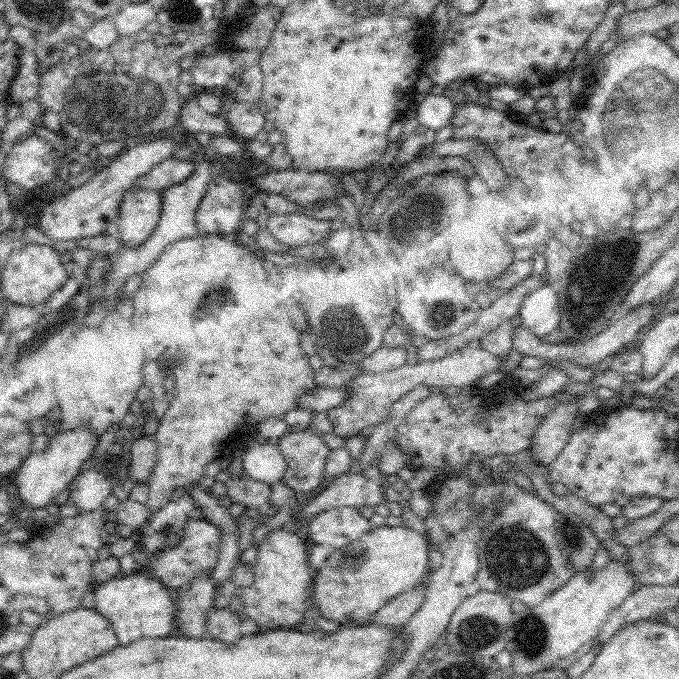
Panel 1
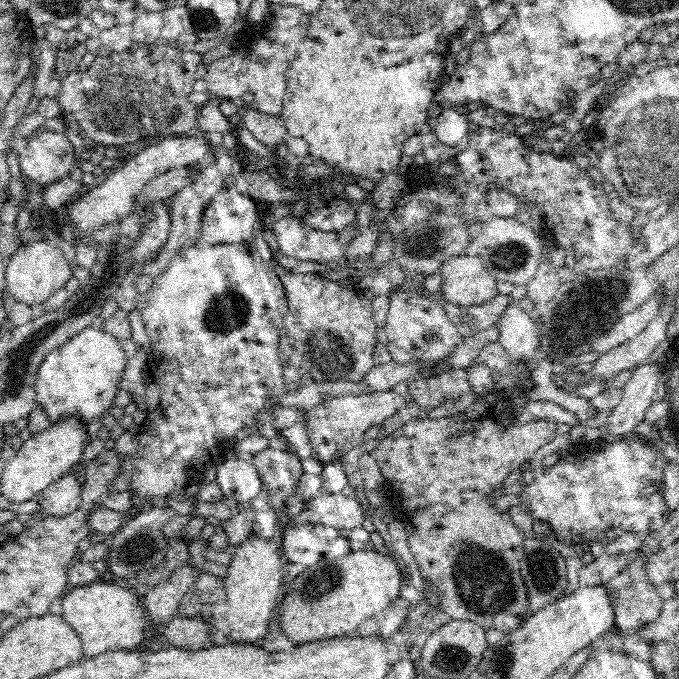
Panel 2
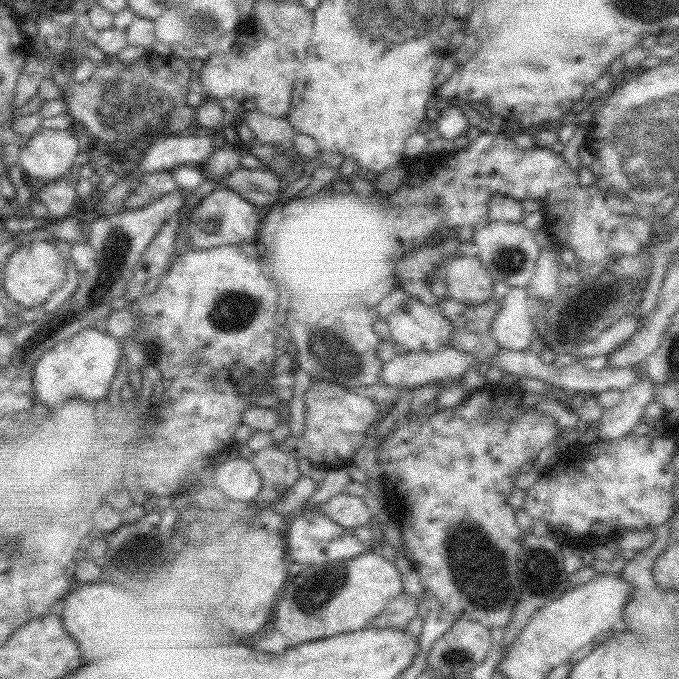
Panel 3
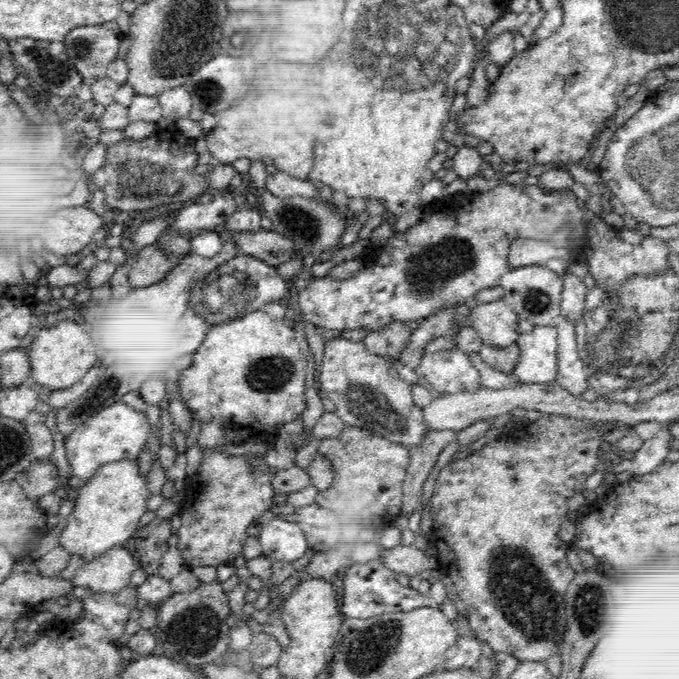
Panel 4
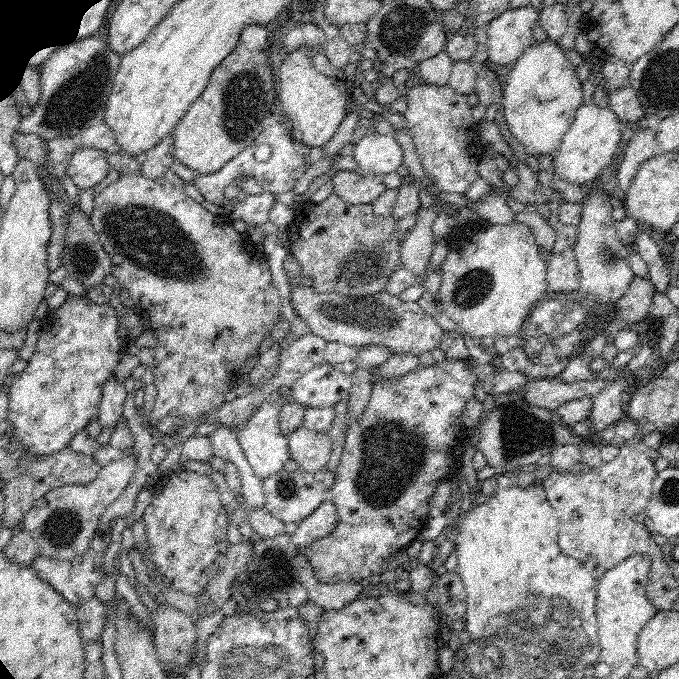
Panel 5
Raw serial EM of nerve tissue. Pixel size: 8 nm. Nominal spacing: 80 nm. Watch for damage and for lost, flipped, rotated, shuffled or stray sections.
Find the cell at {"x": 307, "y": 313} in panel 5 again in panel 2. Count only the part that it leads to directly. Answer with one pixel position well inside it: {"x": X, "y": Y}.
{"x": 334, "y": 328}

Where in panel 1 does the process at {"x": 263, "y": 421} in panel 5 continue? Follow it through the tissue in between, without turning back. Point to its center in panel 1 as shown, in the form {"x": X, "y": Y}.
{"x": 541, "y": 310}

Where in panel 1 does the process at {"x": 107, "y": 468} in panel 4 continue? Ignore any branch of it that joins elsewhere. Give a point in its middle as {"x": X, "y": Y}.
{"x": 45, "y": 474}

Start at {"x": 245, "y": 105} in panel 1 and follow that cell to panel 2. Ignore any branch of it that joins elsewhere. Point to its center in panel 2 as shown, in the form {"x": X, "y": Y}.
{"x": 270, "y": 131}

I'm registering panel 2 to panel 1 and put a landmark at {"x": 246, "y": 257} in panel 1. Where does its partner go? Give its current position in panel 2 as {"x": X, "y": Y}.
{"x": 253, "y": 265}

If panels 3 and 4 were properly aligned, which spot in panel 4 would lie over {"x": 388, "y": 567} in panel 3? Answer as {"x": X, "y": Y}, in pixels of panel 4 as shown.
{"x": 439, "y": 615}

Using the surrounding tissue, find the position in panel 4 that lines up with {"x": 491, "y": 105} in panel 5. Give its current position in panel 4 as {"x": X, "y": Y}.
{"x": 160, "y": 521}

